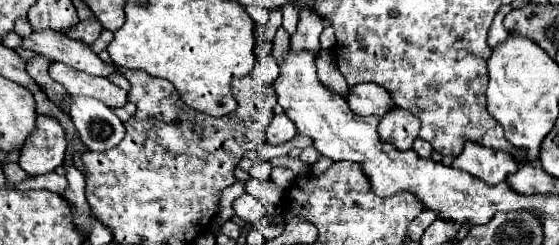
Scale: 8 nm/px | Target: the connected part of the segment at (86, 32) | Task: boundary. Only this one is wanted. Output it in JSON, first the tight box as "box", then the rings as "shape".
{"box":[66,18,104,44],"shape":[[[94,18],[94,20],[84,20],[84,22],[78,22],[76,26],[72,26],[66,34],[74,40],[80,40],[84,44],[94,44],[94,40],[100,36],[100,32],[104,30],[104,26]]]}

